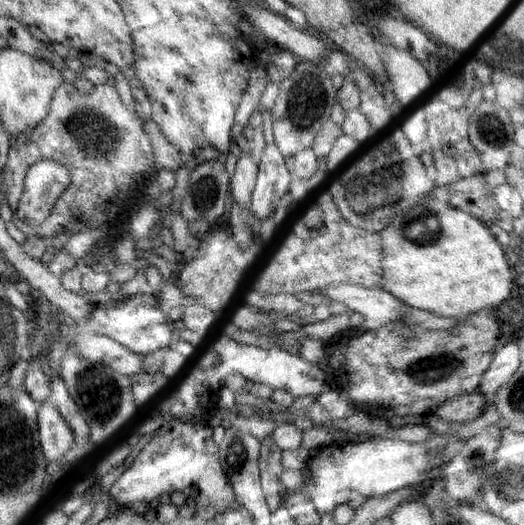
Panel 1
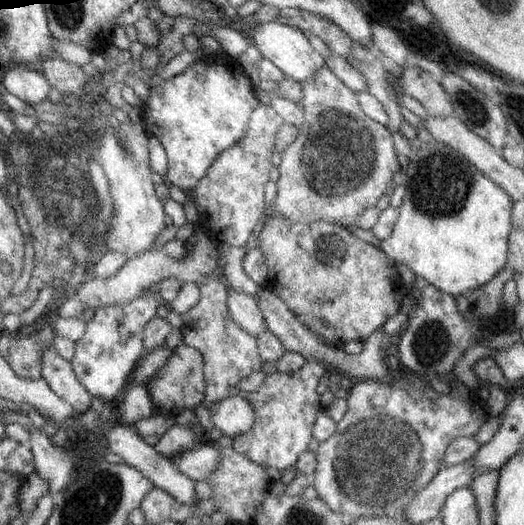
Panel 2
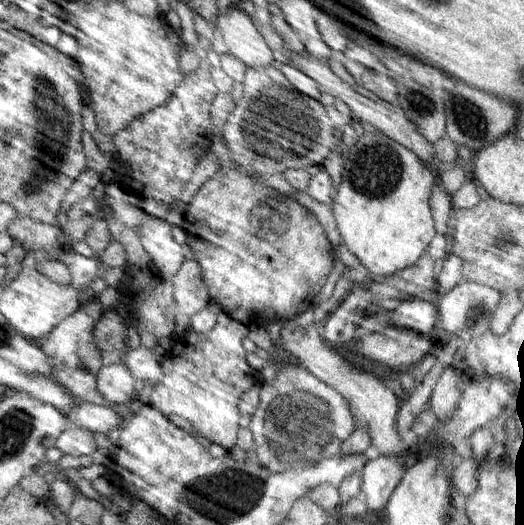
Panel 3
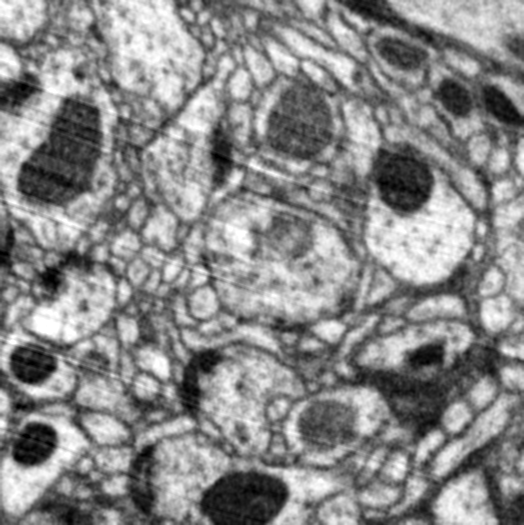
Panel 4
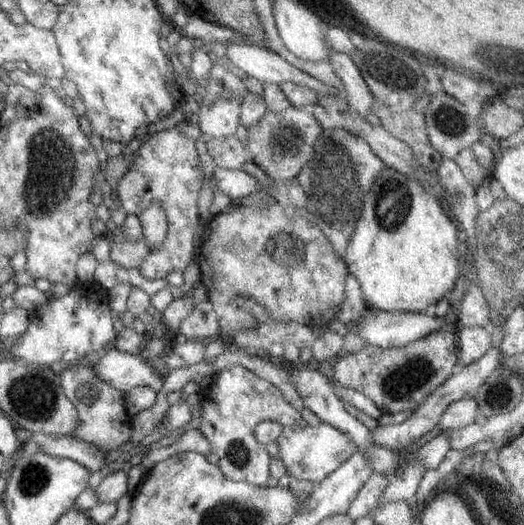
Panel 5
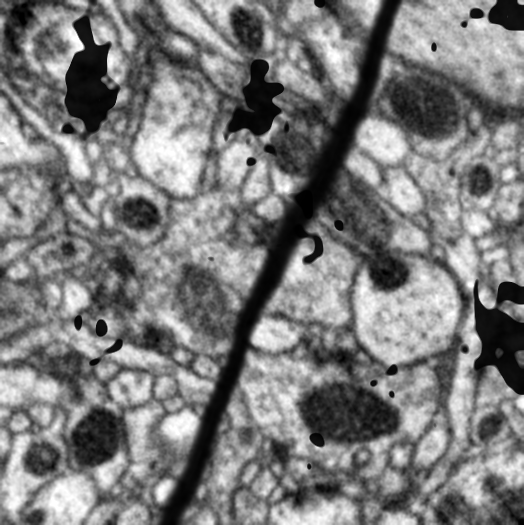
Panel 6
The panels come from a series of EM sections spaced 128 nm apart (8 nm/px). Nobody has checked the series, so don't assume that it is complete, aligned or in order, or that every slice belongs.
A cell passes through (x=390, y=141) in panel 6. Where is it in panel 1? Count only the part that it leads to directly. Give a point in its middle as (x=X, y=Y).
(x=409, y=80)

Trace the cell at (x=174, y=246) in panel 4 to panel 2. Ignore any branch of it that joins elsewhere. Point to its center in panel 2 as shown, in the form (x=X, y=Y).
(x=242, y=309)

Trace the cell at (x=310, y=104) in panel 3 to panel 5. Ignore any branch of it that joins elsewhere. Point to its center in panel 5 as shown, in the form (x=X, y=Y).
(x=281, y=144)

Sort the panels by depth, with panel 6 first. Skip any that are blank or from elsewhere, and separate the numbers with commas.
6, 1, 5, 4, 3, 2

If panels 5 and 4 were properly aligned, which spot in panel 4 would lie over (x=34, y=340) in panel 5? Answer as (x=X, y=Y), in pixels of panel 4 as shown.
(x=43, y=314)

